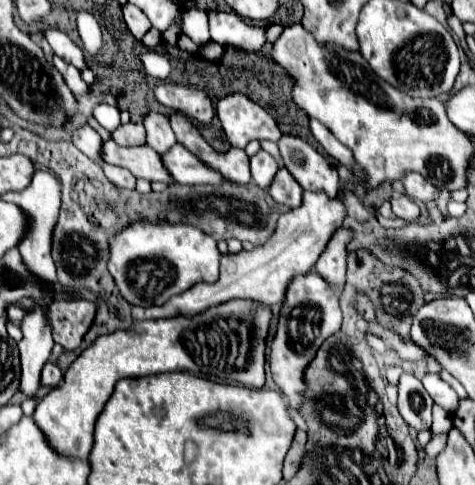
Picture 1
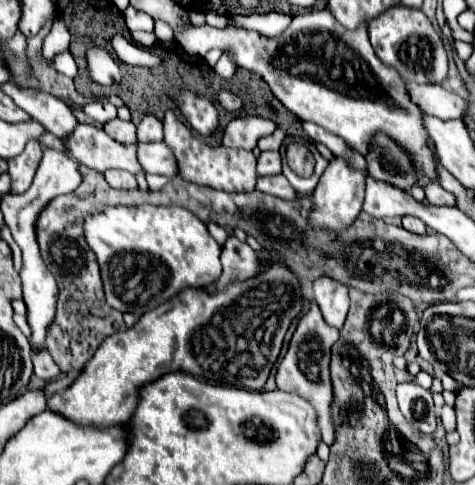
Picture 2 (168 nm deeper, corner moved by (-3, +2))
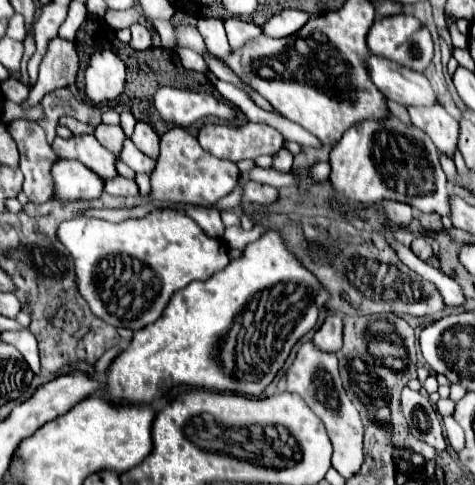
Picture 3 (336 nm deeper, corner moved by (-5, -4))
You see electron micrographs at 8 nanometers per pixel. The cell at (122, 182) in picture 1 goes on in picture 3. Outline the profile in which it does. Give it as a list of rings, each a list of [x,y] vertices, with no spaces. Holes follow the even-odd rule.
[[[114,177],[110,181],[106,181],[106,193],[114,195],[114,197],[130,197],[130,195],[138,195],[138,185],[134,179],[124,179],[124,177]]]

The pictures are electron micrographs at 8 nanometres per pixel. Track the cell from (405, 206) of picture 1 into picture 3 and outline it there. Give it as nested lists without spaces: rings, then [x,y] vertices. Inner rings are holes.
[[[416,235],[414,243],[412,243],[412,251],[422,259],[422,261],[430,261],[434,257],[434,251],[428,243],[428,239],[424,235]]]

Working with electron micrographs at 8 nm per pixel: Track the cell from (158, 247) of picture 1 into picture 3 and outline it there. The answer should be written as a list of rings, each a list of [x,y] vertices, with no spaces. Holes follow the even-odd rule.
[[[162,209],[154,211],[142,219],[126,219],[122,223],[108,223],[102,219],[74,217],[64,221],[56,231],[60,243],[70,251],[74,259],[74,273],[80,295],[86,299],[94,315],[104,319],[114,327],[128,327],[132,331],[144,329],[154,323],[164,307],[168,305],[172,293],[184,289],[188,283],[200,279],[206,281],[216,271],[224,269],[228,259],[228,247],[222,239],[208,237],[184,211]]]

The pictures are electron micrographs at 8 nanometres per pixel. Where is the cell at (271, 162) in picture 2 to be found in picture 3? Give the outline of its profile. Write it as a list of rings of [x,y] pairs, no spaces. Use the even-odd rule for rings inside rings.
[[[280,149],[276,155],[274,155],[274,169],[276,171],[282,171],[282,173],[288,173],[290,169],[292,169],[292,159],[294,159],[294,155],[288,151],[288,149]]]

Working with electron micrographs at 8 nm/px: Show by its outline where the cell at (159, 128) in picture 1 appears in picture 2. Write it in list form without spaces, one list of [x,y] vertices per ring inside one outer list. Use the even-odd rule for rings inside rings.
[[[144,115],[144,119],[138,125],[138,141],[140,143],[152,143],[152,141],[162,141],[164,137],[164,127],[162,121],[156,119],[154,115]]]

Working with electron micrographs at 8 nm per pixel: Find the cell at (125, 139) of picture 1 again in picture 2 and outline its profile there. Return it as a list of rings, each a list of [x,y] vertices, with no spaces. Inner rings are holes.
[[[112,119],[104,125],[104,131],[120,143],[136,143],[136,125],[132,121]]]

